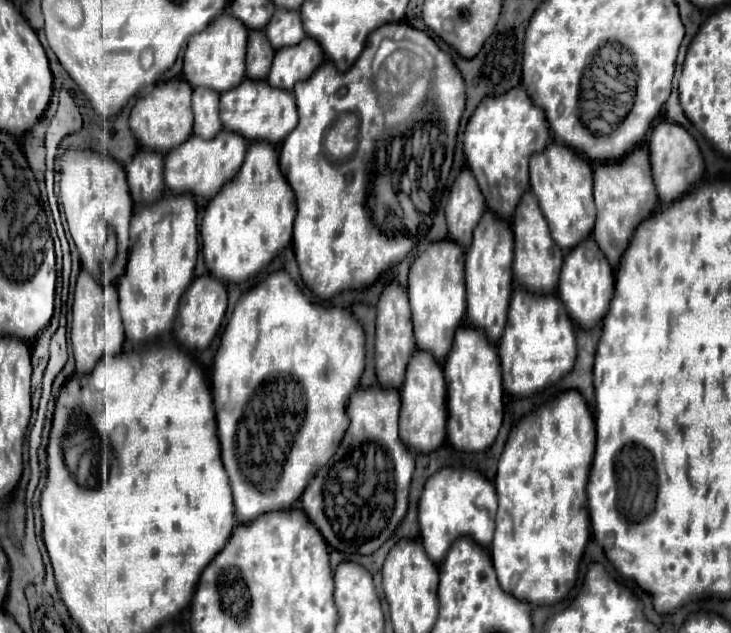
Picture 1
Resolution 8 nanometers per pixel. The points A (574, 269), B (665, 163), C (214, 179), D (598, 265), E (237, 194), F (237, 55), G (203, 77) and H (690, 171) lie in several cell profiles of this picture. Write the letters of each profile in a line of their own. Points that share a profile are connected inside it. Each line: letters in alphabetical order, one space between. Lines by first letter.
A D
B H
C
E
F G

